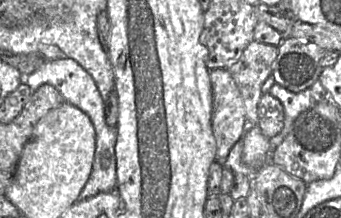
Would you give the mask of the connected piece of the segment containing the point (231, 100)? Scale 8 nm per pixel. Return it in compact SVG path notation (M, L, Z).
M227 68L210 70L210 81L213 94L212 130L216 140L216 161L223 165L232 147L244 135L246 110L241 93Z

